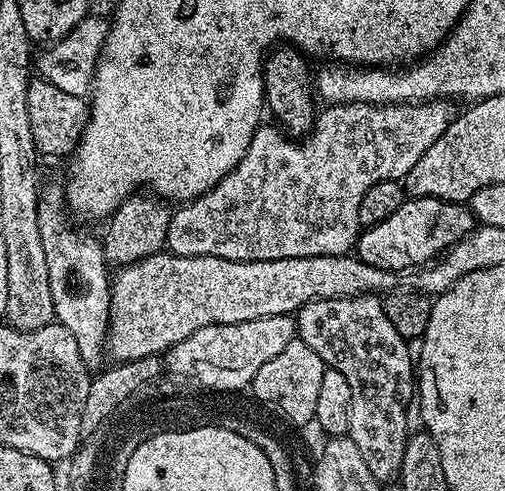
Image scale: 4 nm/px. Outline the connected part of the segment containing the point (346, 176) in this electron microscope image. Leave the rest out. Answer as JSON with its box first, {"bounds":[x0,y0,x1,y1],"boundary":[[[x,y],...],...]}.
{"bounds":[166,100,457,262],"boundary":[[[432,100],[429,102],[390,102],[388,106],[374,106],[368,102],[344,102],[331,104],[318,111],[315,128],[310,134],[292,140],[278,125],[260,125],[255,131],[251,146],[245,152],[243,159],[216,184],[211,190],[207,190],[199,198],[191,202],[184,202],[172,213],[169,232],[167,233],[166,249],[172,254],[181,256],[217,256],[225,260],[237,260],[238,262],[256,262],[257,260],[285,260],[286,258],[300,258],[301,256],[338,256],[348,253],[354,247],[361,227],[357,208],[361,208],[361,200],[365,192],[373,188],[373,184],[381,184],[381,180],[393,180],[394,182],[406,179],[407,173],[429,152],[429,147],[437,141],[437,136],[449,128],[449,124],[455,119],[457,113],[456,103],[451,100]]]}

